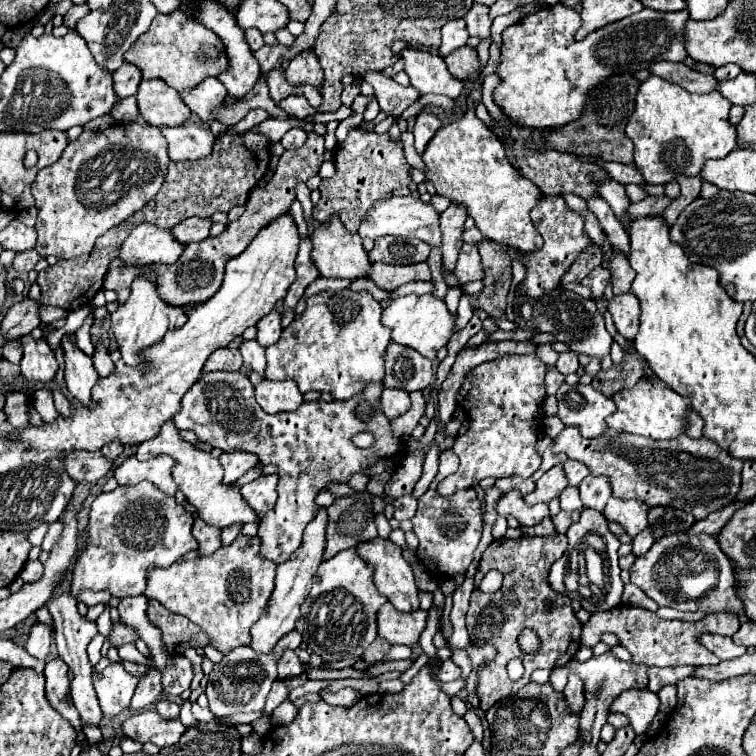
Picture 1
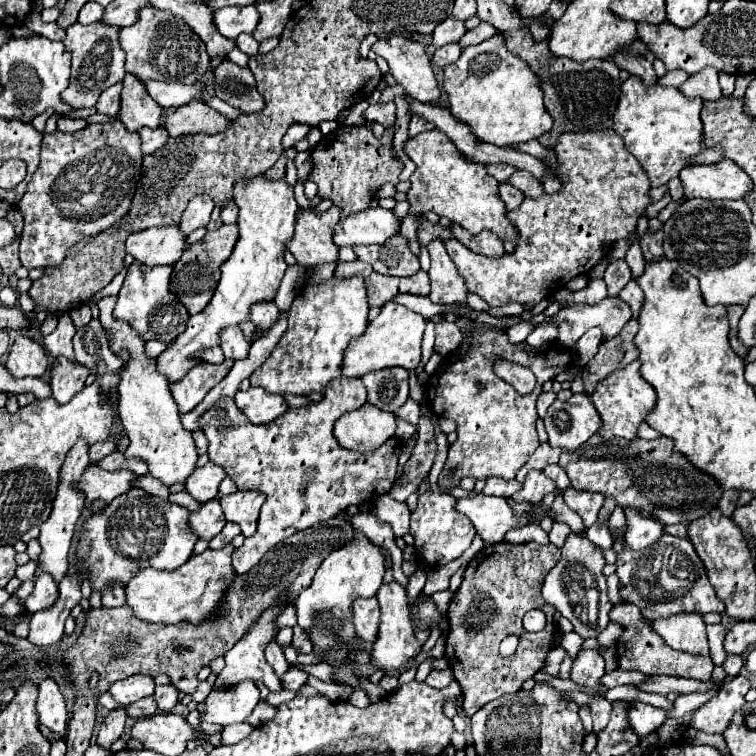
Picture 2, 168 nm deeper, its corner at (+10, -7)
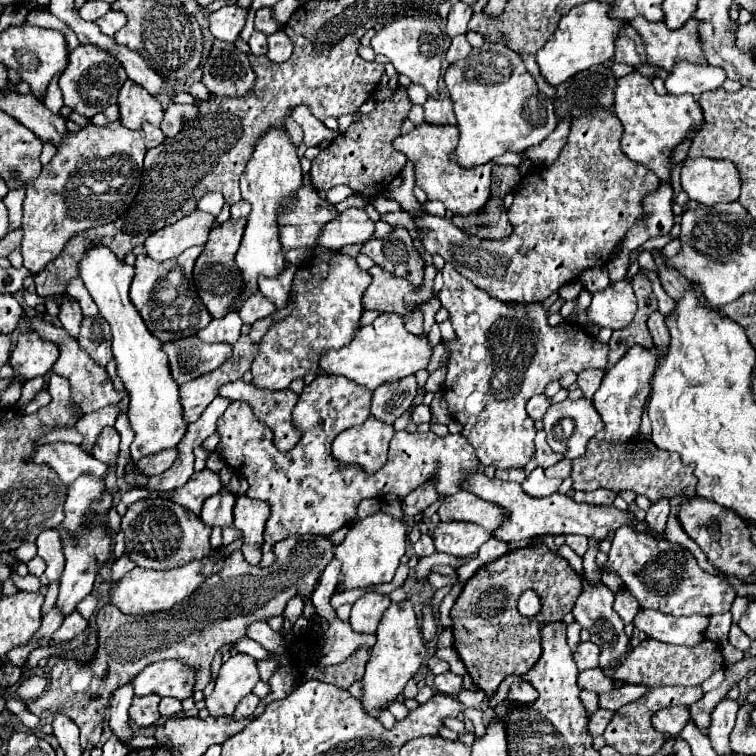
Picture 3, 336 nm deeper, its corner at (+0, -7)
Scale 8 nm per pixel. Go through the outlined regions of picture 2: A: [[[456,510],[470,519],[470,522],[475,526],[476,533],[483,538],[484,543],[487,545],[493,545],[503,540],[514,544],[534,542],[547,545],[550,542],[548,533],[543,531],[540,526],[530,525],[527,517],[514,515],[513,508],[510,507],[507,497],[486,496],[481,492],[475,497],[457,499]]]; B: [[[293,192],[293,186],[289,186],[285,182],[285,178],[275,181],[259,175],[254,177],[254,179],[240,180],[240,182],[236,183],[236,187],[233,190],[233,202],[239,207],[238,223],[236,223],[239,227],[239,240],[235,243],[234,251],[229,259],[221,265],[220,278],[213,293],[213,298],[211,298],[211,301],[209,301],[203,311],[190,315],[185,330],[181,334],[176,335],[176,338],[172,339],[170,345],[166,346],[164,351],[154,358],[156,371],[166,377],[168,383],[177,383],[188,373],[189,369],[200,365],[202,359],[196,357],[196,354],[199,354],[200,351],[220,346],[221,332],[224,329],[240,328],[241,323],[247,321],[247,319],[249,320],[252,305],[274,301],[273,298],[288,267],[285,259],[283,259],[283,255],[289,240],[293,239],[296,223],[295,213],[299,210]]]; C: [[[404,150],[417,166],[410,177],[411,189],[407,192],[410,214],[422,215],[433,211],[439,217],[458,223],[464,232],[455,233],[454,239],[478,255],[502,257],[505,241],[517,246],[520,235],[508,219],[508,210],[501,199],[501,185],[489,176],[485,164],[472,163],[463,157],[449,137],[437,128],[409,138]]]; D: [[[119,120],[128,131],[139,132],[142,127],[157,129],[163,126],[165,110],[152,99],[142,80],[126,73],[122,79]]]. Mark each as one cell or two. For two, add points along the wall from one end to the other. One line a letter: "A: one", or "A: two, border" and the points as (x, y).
A: two, border (529, 524), (510, 529), (503, 536), (504, 539)
B: one
C: two, border (464, 231), (476, 234), (482, 230), (490, 230), (502, 243)
D: one

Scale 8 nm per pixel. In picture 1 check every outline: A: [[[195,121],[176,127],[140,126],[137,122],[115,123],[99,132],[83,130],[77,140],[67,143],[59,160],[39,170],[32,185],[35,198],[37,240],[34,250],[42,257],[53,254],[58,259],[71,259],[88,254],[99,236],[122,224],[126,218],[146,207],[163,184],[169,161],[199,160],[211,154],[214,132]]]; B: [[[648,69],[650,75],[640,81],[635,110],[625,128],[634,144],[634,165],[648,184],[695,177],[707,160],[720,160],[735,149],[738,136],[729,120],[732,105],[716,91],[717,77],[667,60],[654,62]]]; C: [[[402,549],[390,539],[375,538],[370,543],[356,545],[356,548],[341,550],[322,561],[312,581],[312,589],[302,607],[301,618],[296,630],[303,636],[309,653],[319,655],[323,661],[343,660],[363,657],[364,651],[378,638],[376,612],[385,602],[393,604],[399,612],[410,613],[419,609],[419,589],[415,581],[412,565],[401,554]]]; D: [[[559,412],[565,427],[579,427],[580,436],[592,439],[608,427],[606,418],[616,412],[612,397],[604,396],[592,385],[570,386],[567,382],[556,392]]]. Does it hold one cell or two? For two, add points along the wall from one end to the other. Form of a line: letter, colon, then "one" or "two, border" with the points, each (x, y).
A: two, border (160, 129), (166, 142), (166, 152), (170, 160)
B: two, border (650, 74), (658, 75), (691, 92), (705, 93), (715, 91)
C: two, border (356, 548), (356, 552), (373, 569), (372, 577), (376, 589), (388, 600)
D: one

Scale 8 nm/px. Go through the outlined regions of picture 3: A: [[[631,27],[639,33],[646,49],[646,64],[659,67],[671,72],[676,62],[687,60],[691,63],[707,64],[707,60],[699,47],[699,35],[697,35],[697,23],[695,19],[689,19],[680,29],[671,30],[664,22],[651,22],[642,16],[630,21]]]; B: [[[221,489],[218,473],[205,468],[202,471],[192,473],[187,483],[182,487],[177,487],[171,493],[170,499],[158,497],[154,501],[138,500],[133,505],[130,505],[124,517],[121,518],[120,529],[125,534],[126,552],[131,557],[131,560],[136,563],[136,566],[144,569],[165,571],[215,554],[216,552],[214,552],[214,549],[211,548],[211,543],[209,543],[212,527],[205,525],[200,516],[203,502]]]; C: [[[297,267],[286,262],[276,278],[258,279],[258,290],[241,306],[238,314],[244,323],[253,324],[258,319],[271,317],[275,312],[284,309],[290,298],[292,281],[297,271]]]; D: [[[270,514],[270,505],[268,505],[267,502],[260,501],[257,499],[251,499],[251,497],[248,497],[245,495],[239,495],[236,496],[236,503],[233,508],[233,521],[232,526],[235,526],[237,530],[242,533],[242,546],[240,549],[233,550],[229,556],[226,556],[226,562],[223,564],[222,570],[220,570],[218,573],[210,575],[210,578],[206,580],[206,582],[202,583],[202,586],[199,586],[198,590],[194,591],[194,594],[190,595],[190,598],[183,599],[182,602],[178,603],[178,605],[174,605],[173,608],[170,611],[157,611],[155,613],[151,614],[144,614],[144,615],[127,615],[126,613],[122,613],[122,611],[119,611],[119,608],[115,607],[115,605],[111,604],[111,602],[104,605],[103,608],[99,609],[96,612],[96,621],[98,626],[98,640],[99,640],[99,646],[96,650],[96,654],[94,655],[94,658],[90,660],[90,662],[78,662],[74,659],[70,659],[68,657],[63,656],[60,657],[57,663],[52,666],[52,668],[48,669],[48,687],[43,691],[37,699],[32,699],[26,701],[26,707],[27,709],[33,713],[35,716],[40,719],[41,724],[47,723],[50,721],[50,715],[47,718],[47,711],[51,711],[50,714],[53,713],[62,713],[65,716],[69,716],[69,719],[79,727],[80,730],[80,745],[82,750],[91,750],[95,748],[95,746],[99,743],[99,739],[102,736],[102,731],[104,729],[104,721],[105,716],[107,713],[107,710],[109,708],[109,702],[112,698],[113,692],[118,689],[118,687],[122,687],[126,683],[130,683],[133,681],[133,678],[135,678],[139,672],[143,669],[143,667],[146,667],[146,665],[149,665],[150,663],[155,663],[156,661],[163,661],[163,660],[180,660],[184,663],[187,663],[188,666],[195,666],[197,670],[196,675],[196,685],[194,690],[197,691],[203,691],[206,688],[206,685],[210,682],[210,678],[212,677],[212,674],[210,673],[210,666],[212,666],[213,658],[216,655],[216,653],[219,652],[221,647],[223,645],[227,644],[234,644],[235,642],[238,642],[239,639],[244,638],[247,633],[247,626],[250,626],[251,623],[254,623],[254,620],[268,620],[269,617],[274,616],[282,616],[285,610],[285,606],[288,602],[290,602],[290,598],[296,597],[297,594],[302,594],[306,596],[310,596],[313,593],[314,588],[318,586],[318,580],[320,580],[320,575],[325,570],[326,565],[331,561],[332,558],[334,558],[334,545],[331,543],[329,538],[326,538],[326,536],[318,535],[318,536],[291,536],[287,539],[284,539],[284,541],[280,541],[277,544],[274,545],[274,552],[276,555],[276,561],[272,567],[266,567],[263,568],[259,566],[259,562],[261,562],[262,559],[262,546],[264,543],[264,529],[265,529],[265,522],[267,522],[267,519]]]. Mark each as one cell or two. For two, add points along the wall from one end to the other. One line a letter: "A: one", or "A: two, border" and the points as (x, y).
A: one
B: two, border (169, 500), (184, 506), (199, 516)
C: two, border (259, 289), (268, 298), (278, 309)
D: two, border (240, 549), (242, 556), (250, 564), (258, 566)

